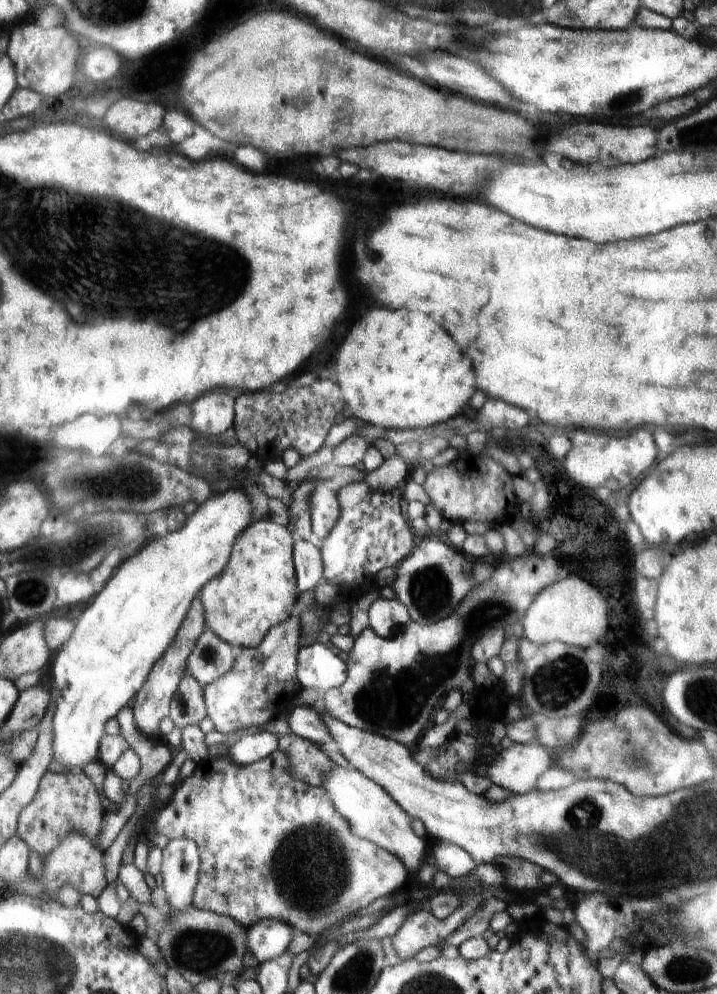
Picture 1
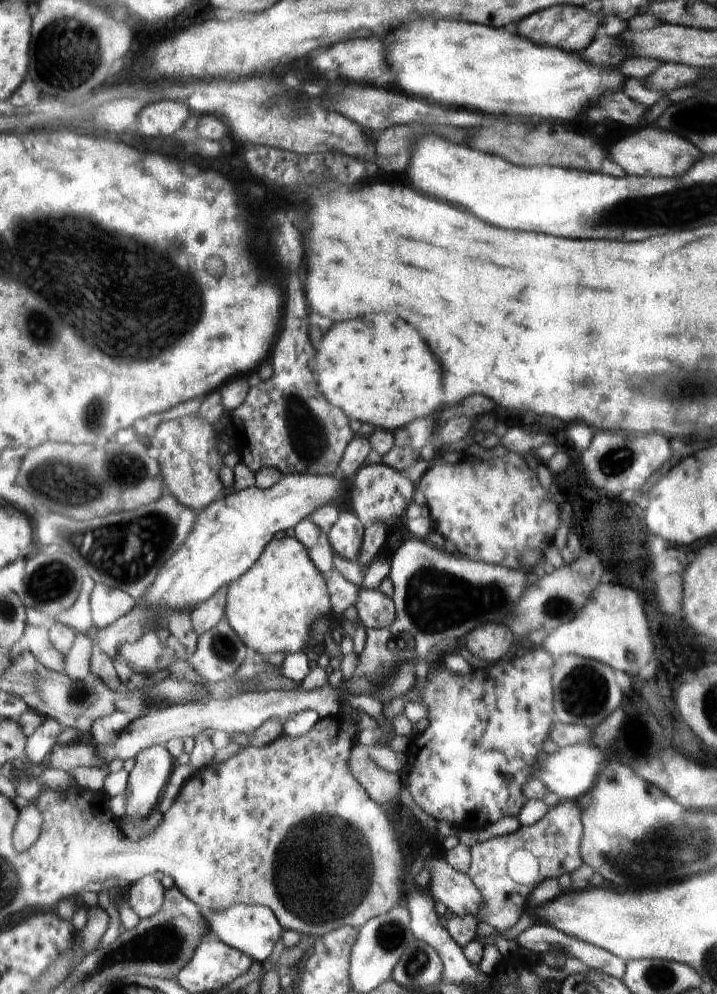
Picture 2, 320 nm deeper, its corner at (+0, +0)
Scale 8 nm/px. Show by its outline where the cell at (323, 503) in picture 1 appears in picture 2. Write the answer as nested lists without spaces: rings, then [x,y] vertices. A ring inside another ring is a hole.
[[[343,509],[327,534],[333,550],[350,562],[359,560],[365,536],[363,521],[356,514]]]

